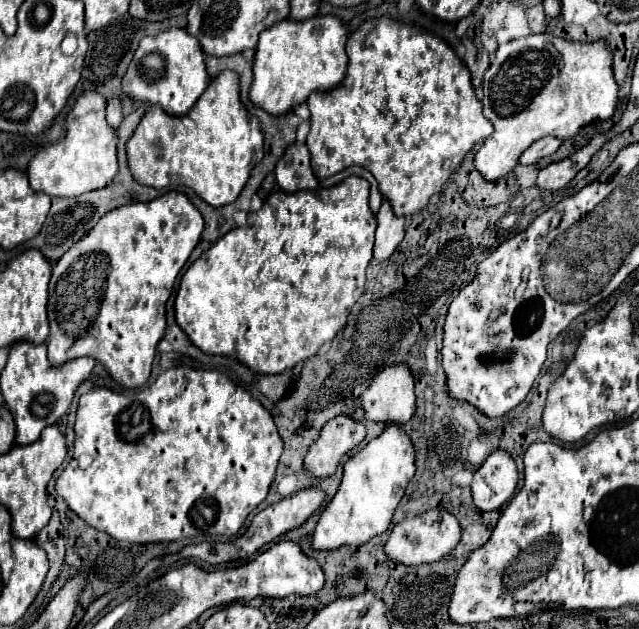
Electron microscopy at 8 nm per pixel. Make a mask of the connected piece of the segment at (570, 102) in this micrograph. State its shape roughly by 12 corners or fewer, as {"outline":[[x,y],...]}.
{"outline":[[537,33],[499,45],[475,153],[485,181],[541,137],[611,119],[605,41]]}

